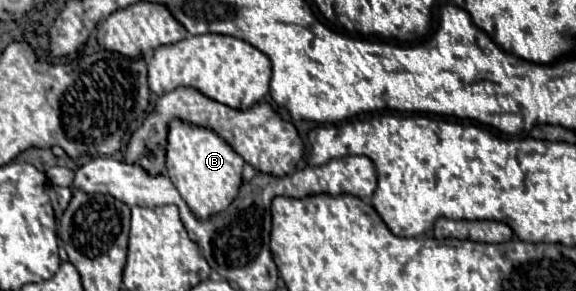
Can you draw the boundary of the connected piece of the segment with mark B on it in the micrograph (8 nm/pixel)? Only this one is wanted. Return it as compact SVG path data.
M180 119L168 123L166 141L168 177L196 217L208 219L212 213L224 211L232 203L232 197L236 197L236 189L240 189L244 159L212 129Z

